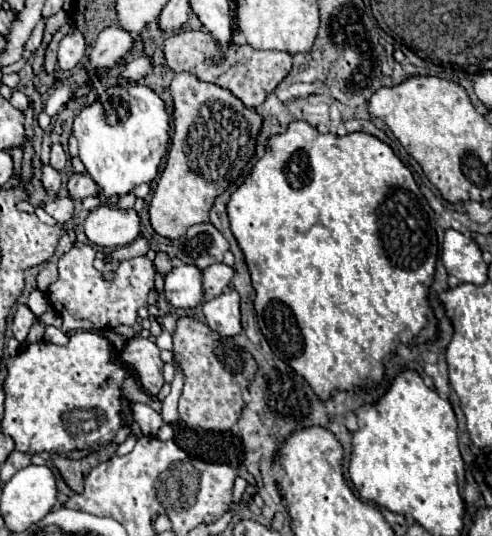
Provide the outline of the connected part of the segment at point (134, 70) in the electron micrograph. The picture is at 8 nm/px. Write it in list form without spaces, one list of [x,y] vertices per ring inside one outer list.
[[[136,56],[136,58],[132,58],[126,66],[120,68],[120,74],[118,74],[116,78],[118,78],[118,80],[124,80],[124,82],[140,82],[150,70],[152,70],[150,58]]]

